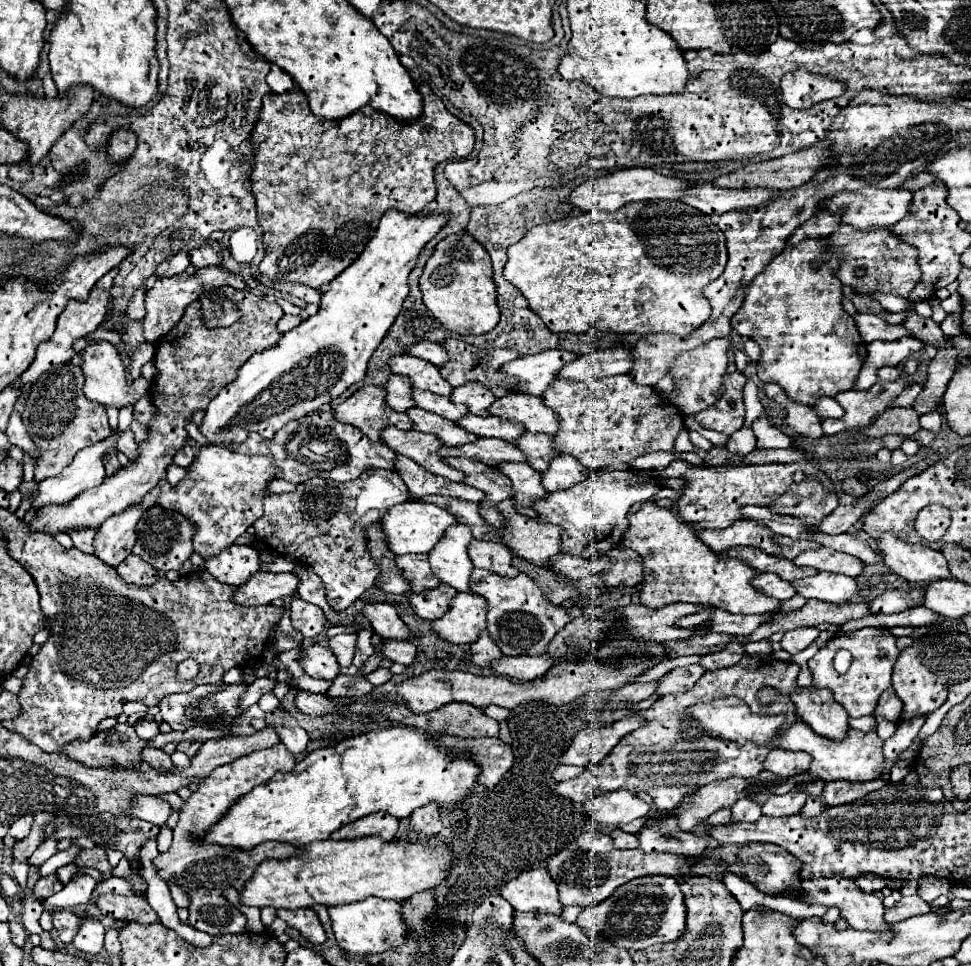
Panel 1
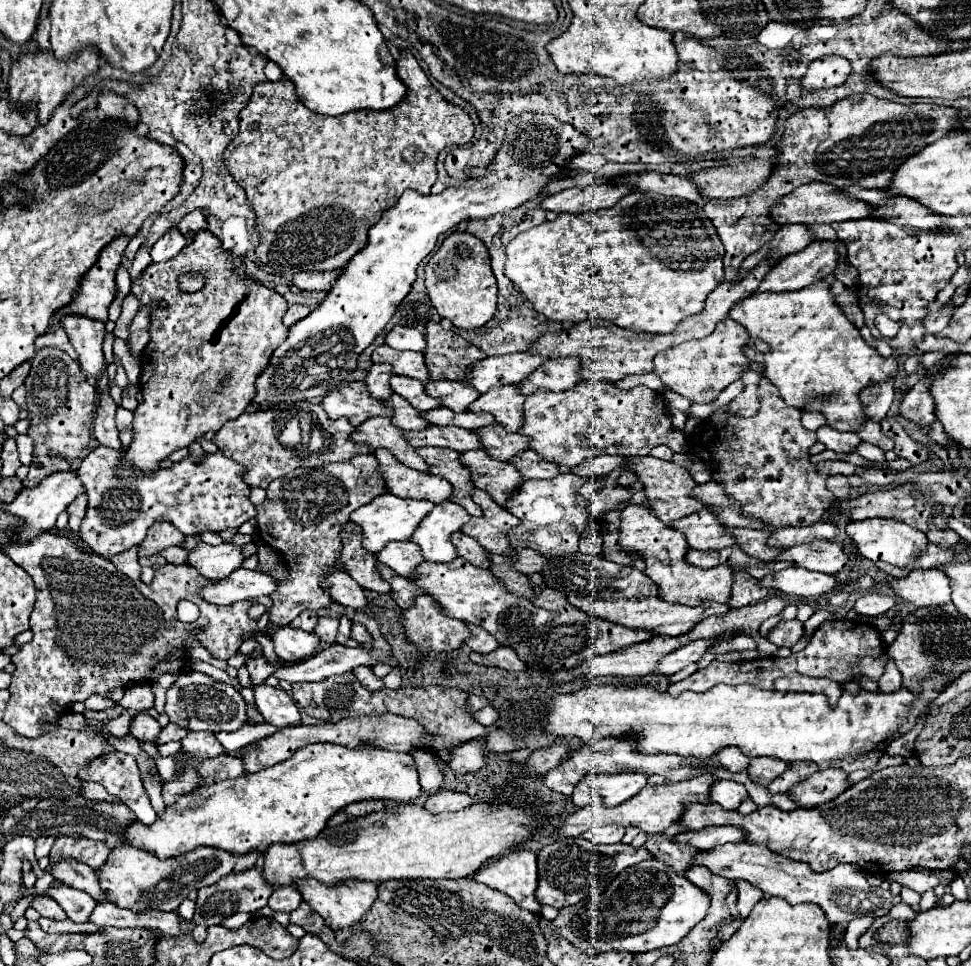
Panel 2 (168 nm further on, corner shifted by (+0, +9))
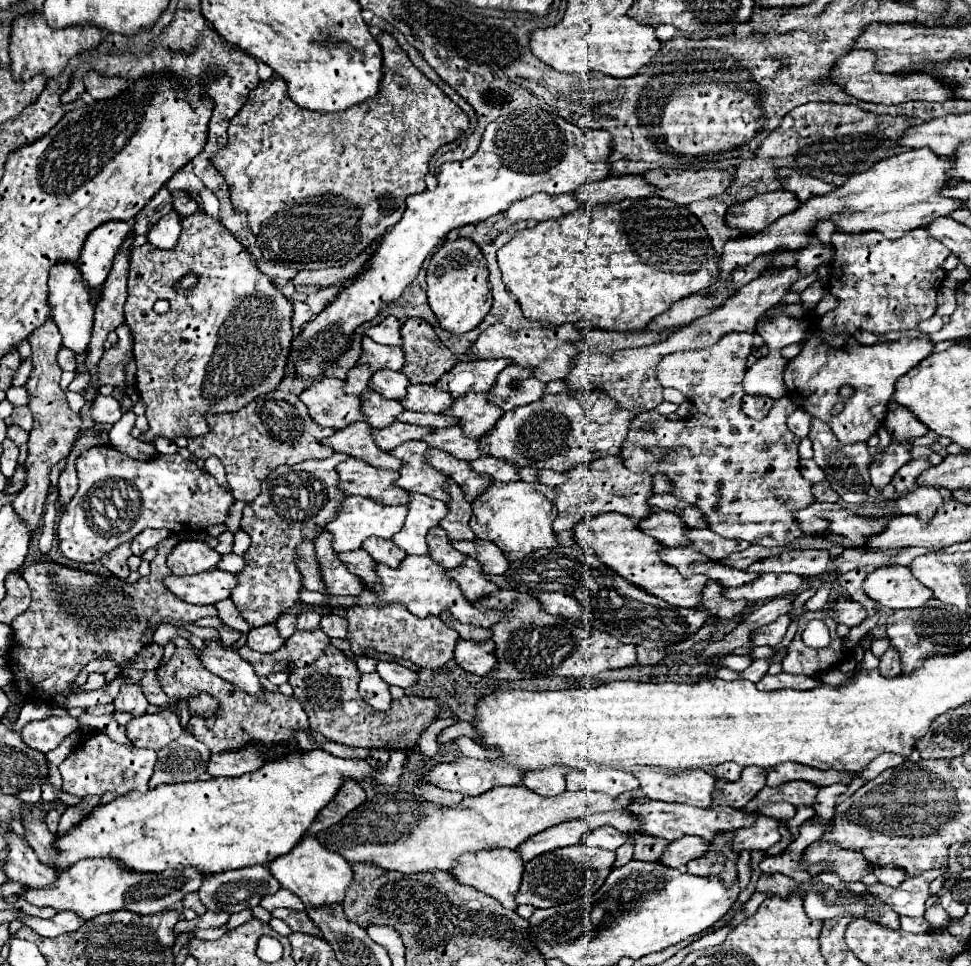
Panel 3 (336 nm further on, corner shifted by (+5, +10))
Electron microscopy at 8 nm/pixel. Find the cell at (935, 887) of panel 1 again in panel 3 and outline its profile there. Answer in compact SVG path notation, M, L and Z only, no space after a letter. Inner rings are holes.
M886 865L886 867L874 867L874 875L880 883L890 885L890 887L900 887L900 883L906 879L906 871L894 865Z

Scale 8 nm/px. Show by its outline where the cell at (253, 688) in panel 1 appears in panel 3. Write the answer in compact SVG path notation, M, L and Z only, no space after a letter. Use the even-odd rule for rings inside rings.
M378 661L376 671L388 685L398 685L398 687L410 687L416 683L416 675L406 669L404 665L396 661Z

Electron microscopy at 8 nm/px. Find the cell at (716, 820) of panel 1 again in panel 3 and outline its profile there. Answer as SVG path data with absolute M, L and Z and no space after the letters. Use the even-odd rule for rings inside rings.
M768 803L768 805L762 805L760 809L764 815L776 817L776 819L792 819L796 813L796 807L788 803Z

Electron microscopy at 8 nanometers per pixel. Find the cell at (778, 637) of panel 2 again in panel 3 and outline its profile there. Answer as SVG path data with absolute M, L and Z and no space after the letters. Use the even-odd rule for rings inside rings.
M786 613L786 615L778 617L772 625L766 625L764 629L756 629L756 633L752 633L754 645L770 645L770 647L774 647L774 645L782 643L784 633L788 629L788 623L790 623L790 615Z

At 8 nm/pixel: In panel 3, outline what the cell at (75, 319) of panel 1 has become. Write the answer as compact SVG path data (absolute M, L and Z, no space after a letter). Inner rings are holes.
M110 221L108 225L100 225L100 229L92 231L92 237L84 243L84 253L80 255L78 271L86 281L88 289L100 293L104 289L104 281L112 269L112 261L126 235L130 233L130 225L124 221Z

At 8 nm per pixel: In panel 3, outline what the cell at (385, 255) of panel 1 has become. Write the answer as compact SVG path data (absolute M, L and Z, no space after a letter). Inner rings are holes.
M518 109L492 121L484 131L476 155L466 161L444 163L434 191L408 195L402 219L382 235L364 269L352 277L350 285L346 285L328 307L306 323L302 333L294 335L286 375L306 381L322 379L326 367L336 363L338 357L350 349L354 331L362 323L376 319L384 305L402 295L416 279L428 253L454 227L486 221L538 191L562 195L576 191L584 183L608 177L610 165L606 159L610 155L610 141L612 137L606 131L584 131L542 109Z

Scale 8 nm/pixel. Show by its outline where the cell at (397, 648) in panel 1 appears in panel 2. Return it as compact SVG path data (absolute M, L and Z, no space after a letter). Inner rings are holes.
M351 624L351 638L357 642L371 644L371 634L367 632L367 628L363 624Z

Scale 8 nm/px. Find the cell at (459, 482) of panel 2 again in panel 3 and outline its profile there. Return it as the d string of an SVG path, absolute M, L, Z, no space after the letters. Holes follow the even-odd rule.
M410 441L394 449L392 455L404 461L404 469L400 469L400 479L396 481L396 485L412 493L422 493L448 503L448 493L444 493L444 483L448 481L448 477L426 463L428 449L430 447L426 445L426 441Z

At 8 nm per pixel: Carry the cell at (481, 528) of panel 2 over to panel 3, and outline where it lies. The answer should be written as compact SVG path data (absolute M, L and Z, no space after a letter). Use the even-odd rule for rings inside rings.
M446 481L444 489L450 493L452 501L448 503L450 513L448 513L448 517L444 517L444 521L440 521L440 527L446 529L450 539L454 539L454 541L474 541L476 535L468 527L470 517L472 517L472 503L468 503L464 499L464 493L462 493L460 485L456 485L456 481L450 481L450 483Z

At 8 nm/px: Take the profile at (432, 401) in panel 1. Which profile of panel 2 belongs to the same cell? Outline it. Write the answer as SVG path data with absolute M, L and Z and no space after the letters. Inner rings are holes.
M393 376L389 380L391 390L395 394L399 394L401 398L405 398L411 406L415 406L417 410L425 412L425 410L433 410L437 406L441 406L441 402L437 398L431 398L425 394L425 388L421 382L417 382L415 378L409 376Z

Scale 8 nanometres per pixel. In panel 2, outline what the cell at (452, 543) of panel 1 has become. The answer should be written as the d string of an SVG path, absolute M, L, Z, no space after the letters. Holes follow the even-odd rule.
M451 500L439 502L433 510L421 520L421 526L413 532L411 542L415 542L423 558L429 562L449 562L457 558L455 546L449 542L451 532L457 532L471 516Z

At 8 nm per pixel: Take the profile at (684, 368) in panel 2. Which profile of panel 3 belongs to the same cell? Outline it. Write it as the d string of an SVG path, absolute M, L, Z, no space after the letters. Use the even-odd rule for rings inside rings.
M726 333L720 337L716 345L704 349L688 349L678 351L662 357L656 367L656 377L662 387L674 387L682 391L688 401L694 403L696 413L688 419L670 421L656 411L646 411L634 417L628 439L624 441L624 451L620 457L624 465L634 471L650 471L650 473L664 473L672 483L676 497L696 505L710 523L710 529L726 539L746 539L748 543L756 543L762 547L778 547L792 543L802 535L800 523L796 521L794 513L812 505L816 499L812 495L812 483L806 481L800 471L800 455L798 443L800 437L794 435L786 419L796 409L796 405L788 397L780 397L774 401L772 409L764 419L752 419L742 413L740 399L746 394L742 381L746 371L746 360L754 345L752 333ZM732 353L732 355L726 355ZM644 425L652 425L650 431L642 429Z

